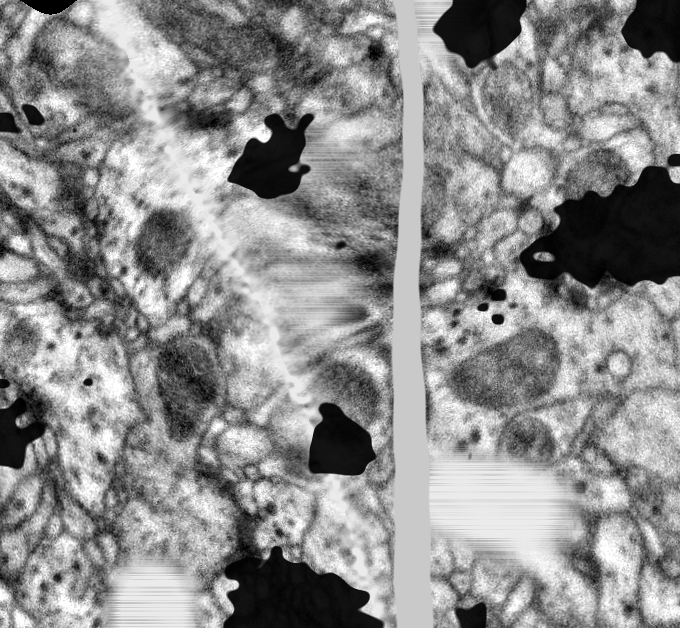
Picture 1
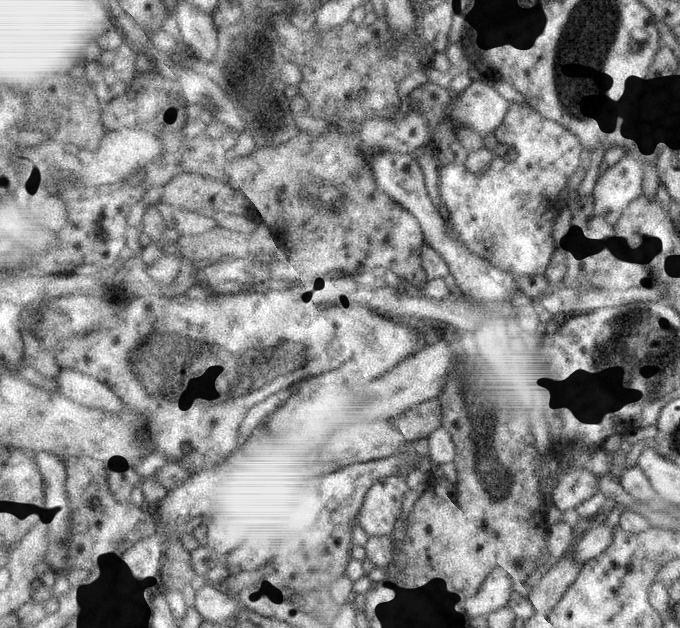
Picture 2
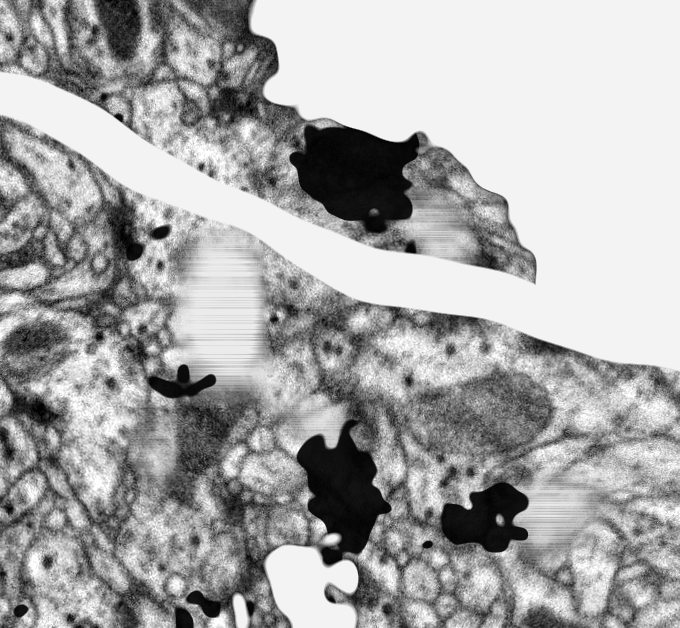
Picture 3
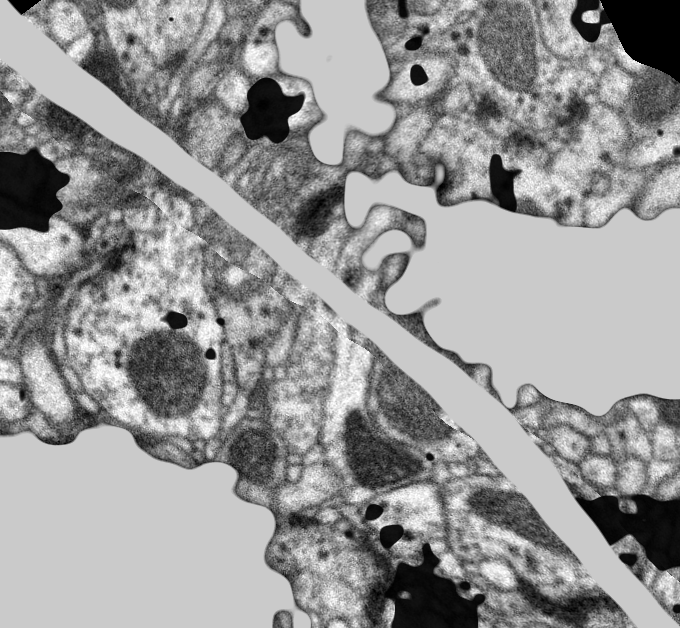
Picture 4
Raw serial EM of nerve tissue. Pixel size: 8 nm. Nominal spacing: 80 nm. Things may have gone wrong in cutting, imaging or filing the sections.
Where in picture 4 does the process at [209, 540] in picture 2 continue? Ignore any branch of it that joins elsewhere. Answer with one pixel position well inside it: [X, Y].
[571, 445]

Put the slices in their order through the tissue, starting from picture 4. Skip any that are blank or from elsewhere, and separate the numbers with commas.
4, 1, 3, 2

